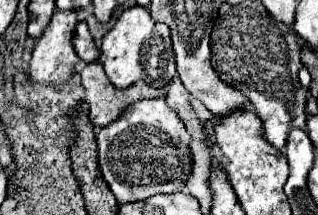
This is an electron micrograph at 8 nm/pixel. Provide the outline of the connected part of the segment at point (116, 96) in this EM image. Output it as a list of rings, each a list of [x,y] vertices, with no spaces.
[[[98,60],[90,62],[82,70],[82,86],[86,90],[84,100],[90,106],[90,114],[88,114],[90,122],[100,128],[114,122],[114,118],[118,118],[118,114],[122,114],[122,110],[130,106],[132,102],[140,98],[162,98],[164,96],[162,88],[148,86],[146,82],[134,82],[132,86],[118,90],[106,78],[104,68]]]

